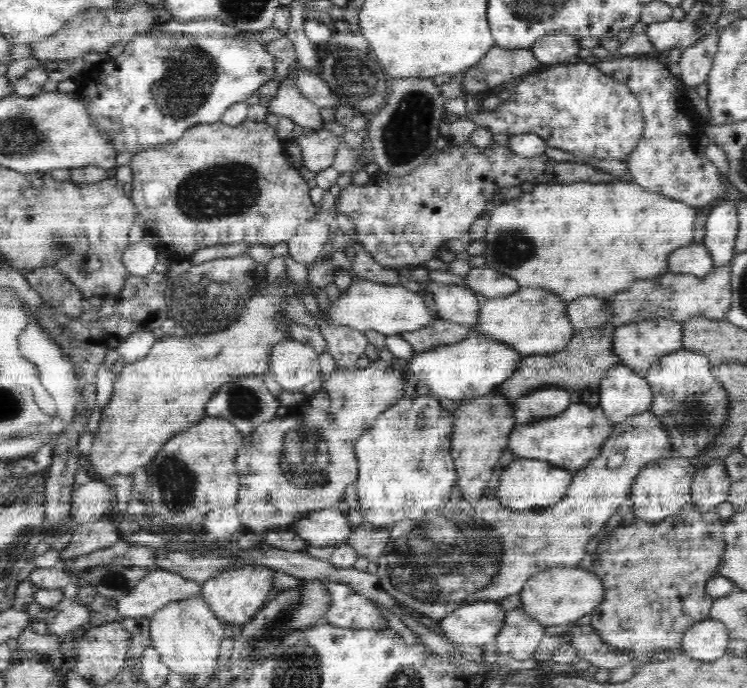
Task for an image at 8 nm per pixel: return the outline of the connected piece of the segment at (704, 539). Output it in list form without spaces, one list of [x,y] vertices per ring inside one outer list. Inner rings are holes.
[[[690,501],[690,540],[688,540],[688,520],[666,516],[666,520],[649,522],[639,516],[625,526],[614,528],[601,541],[593,555],[591,568],[604,581],[604,600],[591,612],[591,625],[612,652],[632,659],[649,659],[659,649],[676,652],[684,633],[696,622],[709,618],[715,598],[706,590],[708,582],[718,575],[719,566],[726,550],[724,540],[724,520],[718,515],[717,507],[706,512],[700,511]],[[680,532],[680,538],[670,538],[668,534]]]

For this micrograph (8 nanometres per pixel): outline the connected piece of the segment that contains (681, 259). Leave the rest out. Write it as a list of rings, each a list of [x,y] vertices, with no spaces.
[[[704,243],[678,247],[669,258],[669,271],[703,277],[715,267],[713,256]]]

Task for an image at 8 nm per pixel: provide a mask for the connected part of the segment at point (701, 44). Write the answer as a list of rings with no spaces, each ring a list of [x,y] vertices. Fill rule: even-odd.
[[[706,35],[701,41],[696,42],[682,50],[679,58],[680,74],[678,77],[686,86],[698,86],[708,80],[714,55],[718,50],[718,35]]]

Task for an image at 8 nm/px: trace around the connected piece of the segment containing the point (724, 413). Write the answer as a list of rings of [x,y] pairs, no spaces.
[[[680,349],[662,356],[646,373],[645,377],[653,392],[653,401],[649,411],[658,419],[662,431],[668,438],[670,449],[674,455],[694,461],[707,458],[711,450],[726,434],[729,423],[731,402],[729,392],[722,386],[722,381],[715,372],[716,366],[710,363],[710,358],[702,352],[690,349]]]

